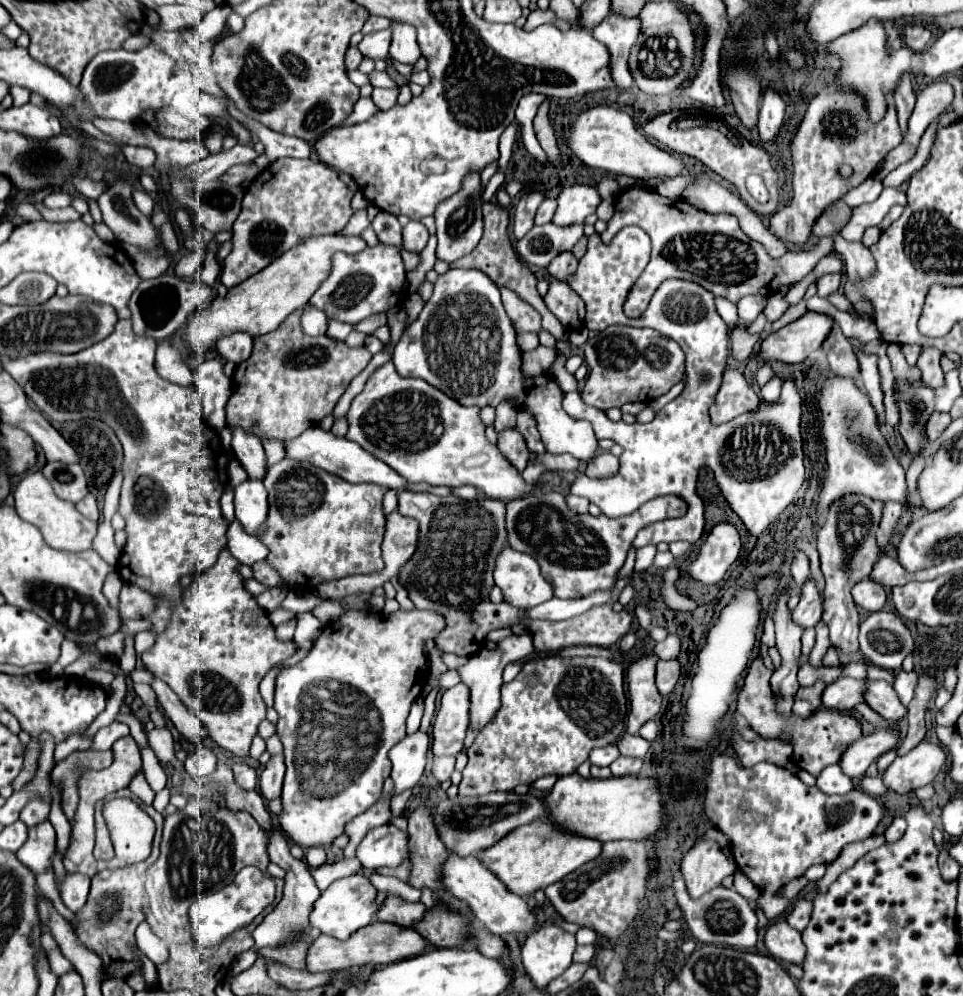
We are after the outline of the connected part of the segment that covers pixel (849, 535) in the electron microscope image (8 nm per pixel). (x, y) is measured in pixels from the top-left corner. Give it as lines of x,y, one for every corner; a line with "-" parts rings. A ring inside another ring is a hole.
847,495
831,503
827,517
817,533
817,551
821,555
821,571
825,575
825,601
823,601
823,621
829,627
831,645
845,655
855,655
859,651
857,631
859,631
859,611
851,597
851,585
871,573
879,549
875,543
875,531
883,517
883,501
871,497

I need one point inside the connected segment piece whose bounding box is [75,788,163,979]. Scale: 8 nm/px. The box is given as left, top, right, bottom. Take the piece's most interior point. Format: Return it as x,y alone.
115,906

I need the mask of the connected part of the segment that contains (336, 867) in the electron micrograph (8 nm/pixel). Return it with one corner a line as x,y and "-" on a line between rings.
341,859
341,861
325,863
325,865
317,867
317,869
311,869
311,875
313,875
317,887
321,891
325,891
333,881
343,879
343,877
349,877
349,875
355,875
361,869
363,867
359,865
359,859

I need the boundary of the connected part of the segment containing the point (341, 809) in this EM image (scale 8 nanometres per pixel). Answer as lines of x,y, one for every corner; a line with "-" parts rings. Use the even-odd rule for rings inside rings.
355,595
355,597
345,597
341,599
347,607
351,607
341,619
337,619
332,625
325,626
319,639
315,641
313,649
293,667
285,667
279,675
277,675
277,683
275,683
275,711
279,713
279,723
277,723
277,735
285,747
285,765
287,765
287,773
285,773
285,783
283,783
283,815
279,815
279,827
297,843
303,847
325,847
331,845
335,837
339,837
343,833
343,827
347,821
351,821
353,817
357,817
359,813
367,811
381,795
383,789
383,781
389,777
391,773
391,761
389,761
389,749
399,743
405,737
405,721
411,709
411,703
419,697
419,693
423,691
425,685
425,673
427,673
427,659
425,659
425,651
423,651
423,641
427,637
437,637
437,633
443,629
443,617
439,613
433,611
397,611
391,617
385,617
383,613
369,613
367,611
367,599
371,595

